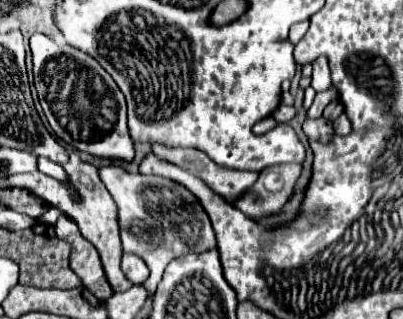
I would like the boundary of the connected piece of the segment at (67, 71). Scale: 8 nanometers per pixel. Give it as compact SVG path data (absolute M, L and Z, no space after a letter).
M47 35L31 37L31 53L39 103L55 135L93 157L131 163L135 149L127 129L127 105L109 73L91 55L71 45L57 45Z

